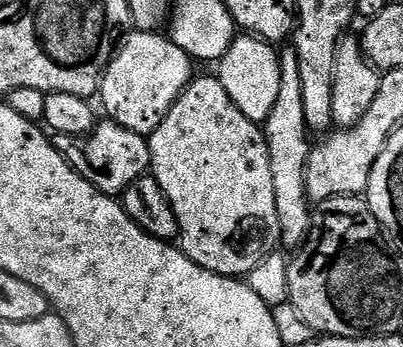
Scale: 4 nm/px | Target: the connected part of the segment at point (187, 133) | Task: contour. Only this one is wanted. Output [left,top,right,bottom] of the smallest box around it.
[147,76,281,278]

